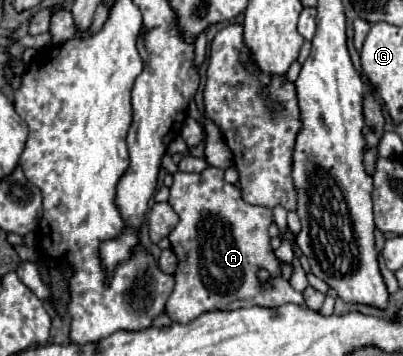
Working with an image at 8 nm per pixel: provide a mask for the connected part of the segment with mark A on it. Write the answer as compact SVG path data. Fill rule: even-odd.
M206 168L200 174L176 172L168 204L180 218L168 236L172 252L178 258L178 268L174 272L176 286L166 300L166 314L170 320L186 324L210 310L236 310L250 306L278 308L288 302L304 302L302 294L280 274L274 274L264 284L260 282L258 270L280 268L268 236L272 210L246 204L240 190L222 178L220 168Z

